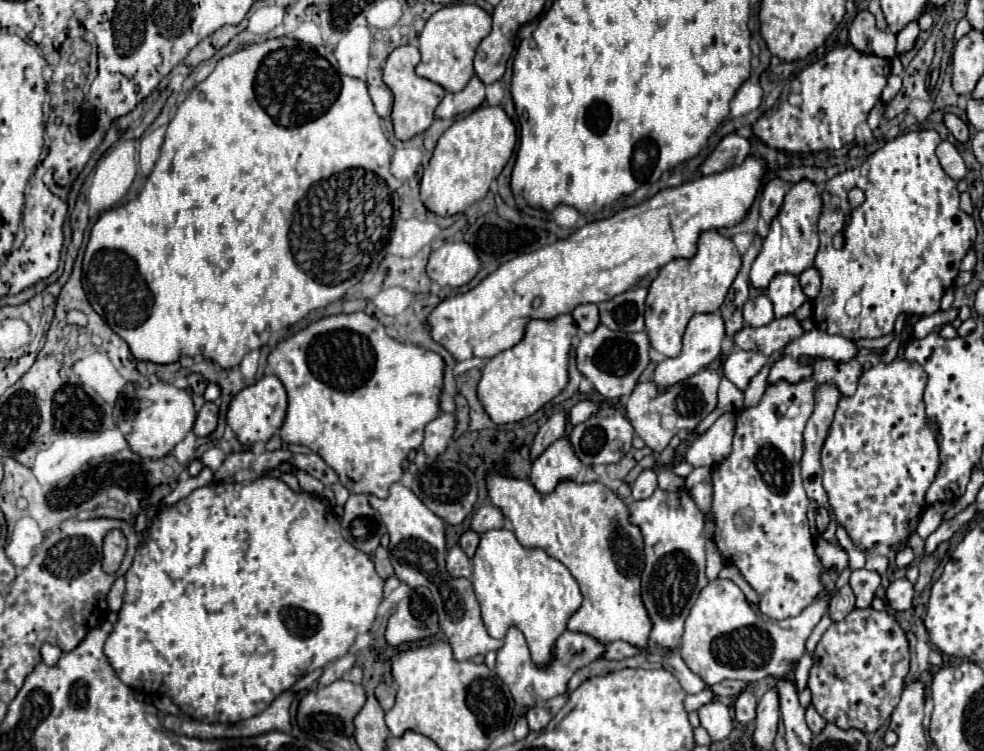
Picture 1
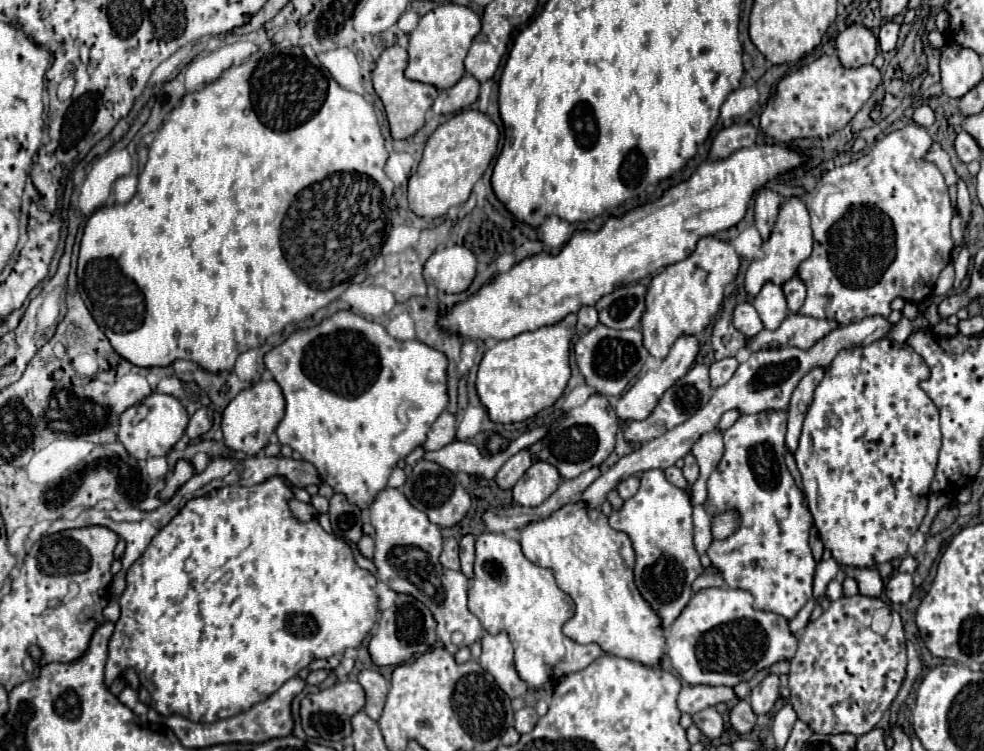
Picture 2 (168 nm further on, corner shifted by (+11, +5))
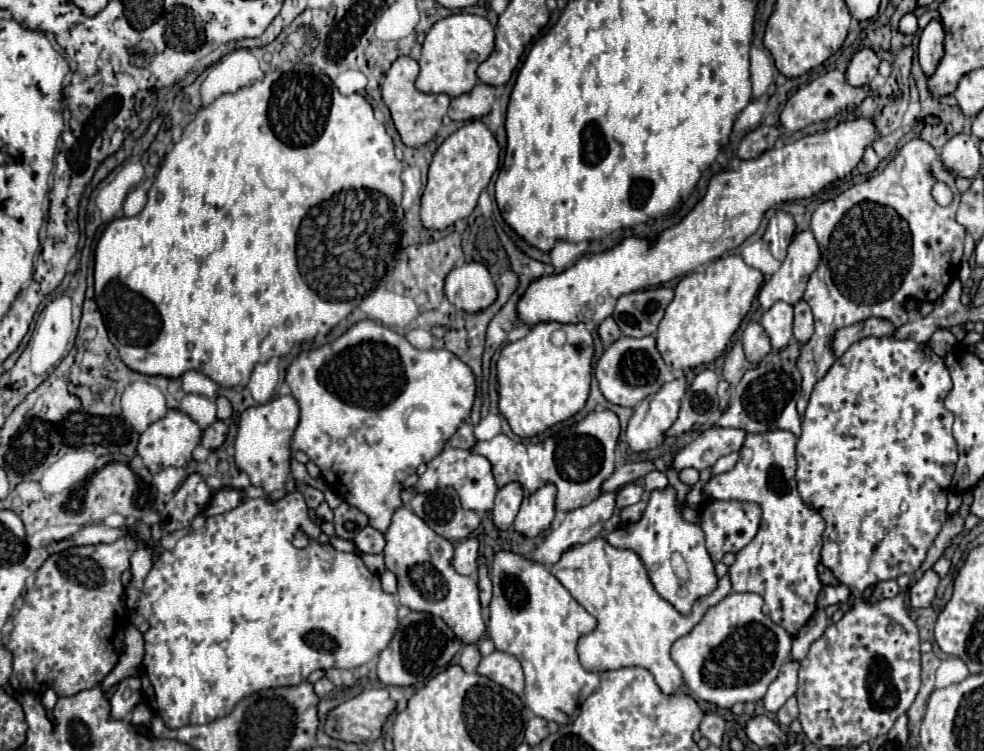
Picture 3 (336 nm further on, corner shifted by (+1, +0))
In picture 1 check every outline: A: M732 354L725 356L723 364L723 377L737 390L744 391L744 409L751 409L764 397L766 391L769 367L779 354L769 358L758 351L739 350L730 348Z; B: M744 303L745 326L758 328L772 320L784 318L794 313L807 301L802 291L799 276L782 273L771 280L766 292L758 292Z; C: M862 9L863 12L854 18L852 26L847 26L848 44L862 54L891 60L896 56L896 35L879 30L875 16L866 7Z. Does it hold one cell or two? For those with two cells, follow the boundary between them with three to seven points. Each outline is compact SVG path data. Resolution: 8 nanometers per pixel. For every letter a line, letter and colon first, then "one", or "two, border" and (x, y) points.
A: two, border (770, 358), (749, 381), (744, 391)
B: two, border (765, 292), (764, 295), (771, 304), (775, 318)
C: one

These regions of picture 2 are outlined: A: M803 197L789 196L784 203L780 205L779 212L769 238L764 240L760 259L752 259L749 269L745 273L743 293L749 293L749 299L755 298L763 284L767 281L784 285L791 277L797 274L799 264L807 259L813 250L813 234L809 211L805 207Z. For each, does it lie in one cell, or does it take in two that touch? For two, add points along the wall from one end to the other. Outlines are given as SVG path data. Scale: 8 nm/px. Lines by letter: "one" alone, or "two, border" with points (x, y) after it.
A: one

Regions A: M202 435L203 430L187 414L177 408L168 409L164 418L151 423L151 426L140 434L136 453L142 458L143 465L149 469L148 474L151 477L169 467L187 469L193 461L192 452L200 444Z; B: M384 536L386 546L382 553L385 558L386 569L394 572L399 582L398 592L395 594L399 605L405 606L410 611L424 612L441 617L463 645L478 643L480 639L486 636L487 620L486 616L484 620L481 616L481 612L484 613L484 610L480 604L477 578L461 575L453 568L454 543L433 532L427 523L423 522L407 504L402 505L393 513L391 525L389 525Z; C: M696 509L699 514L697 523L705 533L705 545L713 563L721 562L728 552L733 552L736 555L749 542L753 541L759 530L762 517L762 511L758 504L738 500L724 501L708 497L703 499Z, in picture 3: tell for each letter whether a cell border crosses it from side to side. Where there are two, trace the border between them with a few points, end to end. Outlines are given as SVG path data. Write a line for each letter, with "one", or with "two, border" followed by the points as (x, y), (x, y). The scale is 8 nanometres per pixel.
A: one
B: one
C: one

